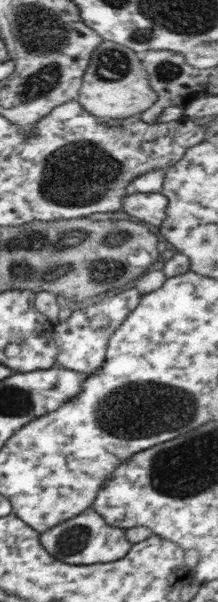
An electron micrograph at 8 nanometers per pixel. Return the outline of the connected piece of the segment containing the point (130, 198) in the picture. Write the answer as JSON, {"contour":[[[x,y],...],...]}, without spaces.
{"contour":[[[163,193],[127,194],[121,210],[155,227],[160,227],[166,217],[168,198]]]}

